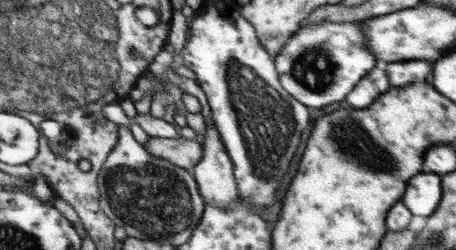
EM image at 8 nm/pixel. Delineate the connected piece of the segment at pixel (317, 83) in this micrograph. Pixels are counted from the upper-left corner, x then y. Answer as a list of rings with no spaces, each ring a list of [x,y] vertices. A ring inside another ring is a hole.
[[[361,21],[325,22],[299,30],[275,56],[276,70],[284,90],[289,90],[293,98],[301,98],[305,106],[313,108],[345,100],[349,90],[376,67],[377,56],[368,50],[363,27]]]

